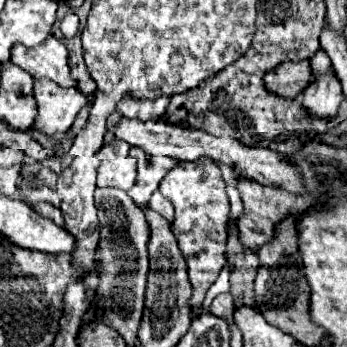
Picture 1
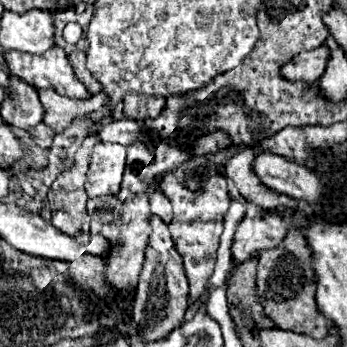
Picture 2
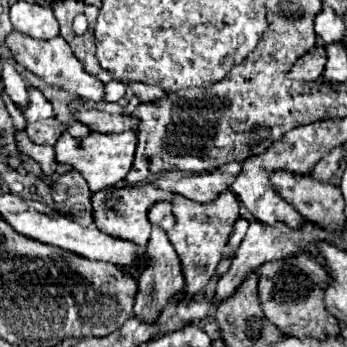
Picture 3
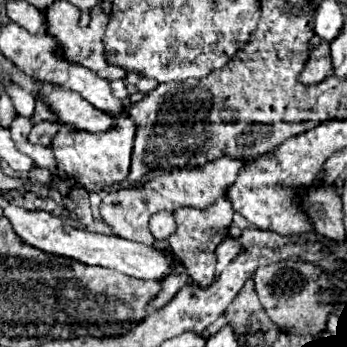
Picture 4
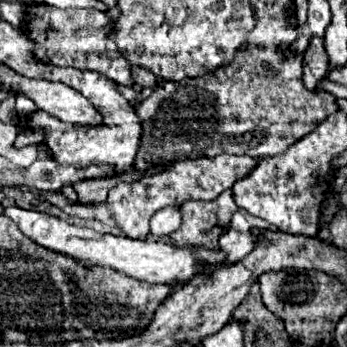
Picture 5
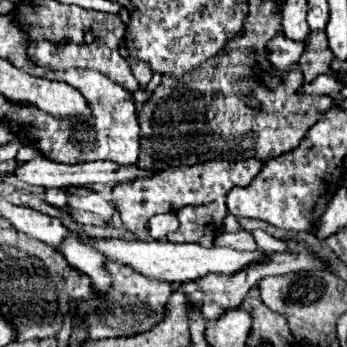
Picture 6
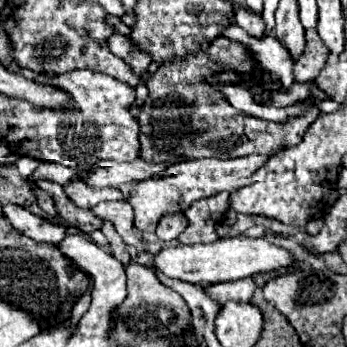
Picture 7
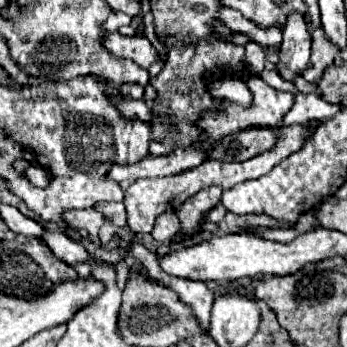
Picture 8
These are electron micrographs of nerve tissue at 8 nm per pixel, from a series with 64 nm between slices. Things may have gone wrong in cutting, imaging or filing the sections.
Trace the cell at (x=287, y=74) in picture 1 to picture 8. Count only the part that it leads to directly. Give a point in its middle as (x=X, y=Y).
(x=324, y=54)

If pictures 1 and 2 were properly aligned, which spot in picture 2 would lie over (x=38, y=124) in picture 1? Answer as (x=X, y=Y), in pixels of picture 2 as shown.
(x=40, y=130)

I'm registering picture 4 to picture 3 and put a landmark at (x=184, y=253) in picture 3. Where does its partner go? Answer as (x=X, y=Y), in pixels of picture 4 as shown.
(x=185, y=256)

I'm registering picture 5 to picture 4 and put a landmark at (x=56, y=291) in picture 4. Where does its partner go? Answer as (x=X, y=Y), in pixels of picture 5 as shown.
(x=61, y=290)

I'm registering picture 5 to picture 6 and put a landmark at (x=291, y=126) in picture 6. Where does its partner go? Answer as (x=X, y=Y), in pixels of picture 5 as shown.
(x=292, y=130)

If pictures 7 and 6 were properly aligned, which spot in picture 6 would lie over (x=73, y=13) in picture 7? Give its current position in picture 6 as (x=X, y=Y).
(x=80, y=14)

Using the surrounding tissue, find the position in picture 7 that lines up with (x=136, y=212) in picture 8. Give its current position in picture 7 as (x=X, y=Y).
(x=143, y=213)

